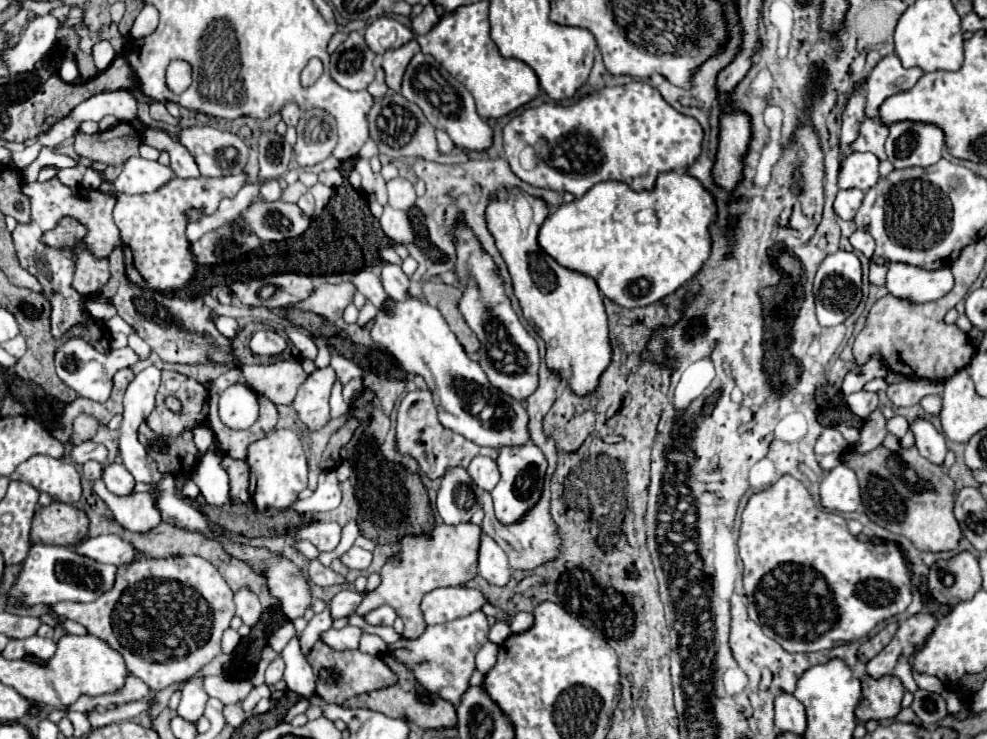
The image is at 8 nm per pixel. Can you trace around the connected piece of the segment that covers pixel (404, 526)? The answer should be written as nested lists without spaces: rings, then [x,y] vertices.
[[[364,436],[360,444],[356,446],[356,452],[352,456],[354,462],[354,474],[356,474],[356,494],[360,512],[358,514],[358,528],[360,534],[374,540],[376,544],[390,544],[398,542],[406,534],[426,534],[434,526],[434,516],[428,502],[428,492],[420,480],[418,474],[410,474],[400,464],[390,464],[374,438]]]

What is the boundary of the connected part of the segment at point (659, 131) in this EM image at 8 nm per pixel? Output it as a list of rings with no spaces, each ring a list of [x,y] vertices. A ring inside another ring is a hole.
[[[632,82],[624,86],[604,88],[598,94],[586,96],[570,106],[548,102],[536,108],[526,108],[522,114],[514,116],[504,126],[504,150],[510,168],[526,184],[550,188],[556,192],[570,192],[576,198],[580,198],[594,184],[608,180],[624,182],[636,192],[650,190],[660,172],[668,170],[684,172],[698,158],[702,136],[704,136],[702,126],[694,118],[676,112],[668,102],[664,102],[664,98],[656,88],[652,88],[646,82]],[[528,146],[534,148],[536,154],[536,166],[532,170],[522,168],[520,164],[520,152]]]

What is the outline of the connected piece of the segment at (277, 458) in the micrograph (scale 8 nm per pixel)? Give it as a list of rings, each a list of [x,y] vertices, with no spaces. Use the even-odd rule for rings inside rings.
[[[274,430],[266,438],[250,444],[246,460],[250,466],[250,496],[258,510],[290,508],[290,504],[298,498],[298,492],[308,484],[304,448],[292,430]]]

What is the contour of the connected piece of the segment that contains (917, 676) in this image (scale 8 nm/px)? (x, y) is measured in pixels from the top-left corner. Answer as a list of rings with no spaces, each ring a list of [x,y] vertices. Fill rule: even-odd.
[[[912,668],[912,674],[914,674],[914,680],[916,680],[916,684],[918,684],[920,688],[930,690],[930,692],[938,692],[938,694],[944,690],[944,684],[942,684],[936,676],[930,676],[930,674],[920,674],[920,672],[916,672],[914,668]]]

